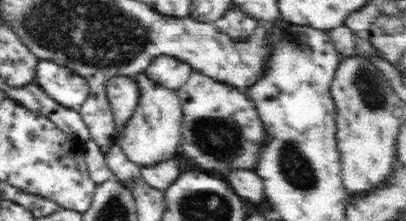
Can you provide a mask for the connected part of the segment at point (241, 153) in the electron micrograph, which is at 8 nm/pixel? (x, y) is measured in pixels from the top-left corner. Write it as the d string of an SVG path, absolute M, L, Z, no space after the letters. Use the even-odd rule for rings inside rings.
M190 67L189 78L176 90L183 105L180 145L189 160L205 172L224 176L233 170L255 171L269 142L269 129L246 89L209 78Z

